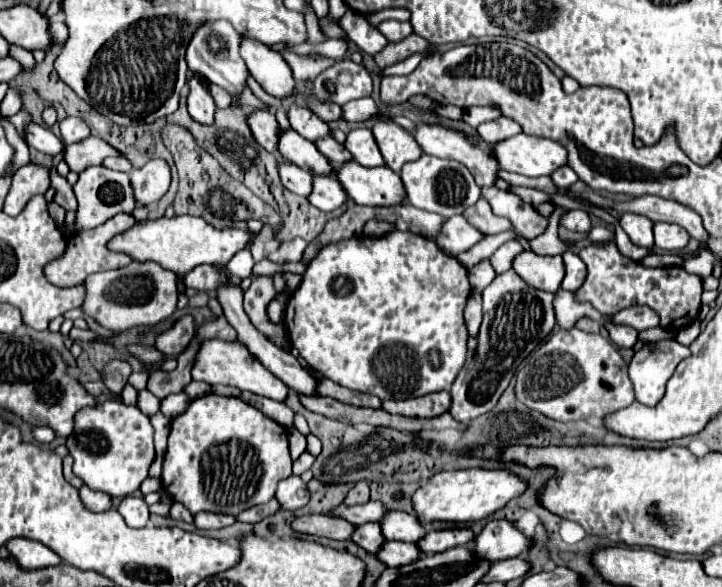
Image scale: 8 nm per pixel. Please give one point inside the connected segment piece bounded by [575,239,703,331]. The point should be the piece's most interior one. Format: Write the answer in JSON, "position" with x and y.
{"position":[614,281]}

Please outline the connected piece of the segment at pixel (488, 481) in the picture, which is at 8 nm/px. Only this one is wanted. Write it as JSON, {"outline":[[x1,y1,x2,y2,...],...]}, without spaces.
{"outline":[[457,469,437,473,427,485,419,487,413,495,413,509,417,517,425,523,431,521,479,521,509,501,517,499,527,489,527,481,523,481,517,473,509,473,509,469]]}

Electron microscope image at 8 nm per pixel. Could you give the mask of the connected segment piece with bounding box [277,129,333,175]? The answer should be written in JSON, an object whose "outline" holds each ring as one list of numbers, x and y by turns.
{"outline":[[293,129,283,131,279,135,277,149,287,161,291,161,299,167,305,167,313,175,333,175,333,165,329,163,329,159,325,159,325,155,321,155,321,151,317,151,315,143,303,139]]}

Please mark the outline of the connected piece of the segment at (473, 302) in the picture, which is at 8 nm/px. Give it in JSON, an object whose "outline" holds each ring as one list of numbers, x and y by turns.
{"outline":[[473,291,467,299,467,305,465,305,465,323,467,323,467,329,469,329,469,335,477,335,479,331,479,325,481,325,481,293]]}

